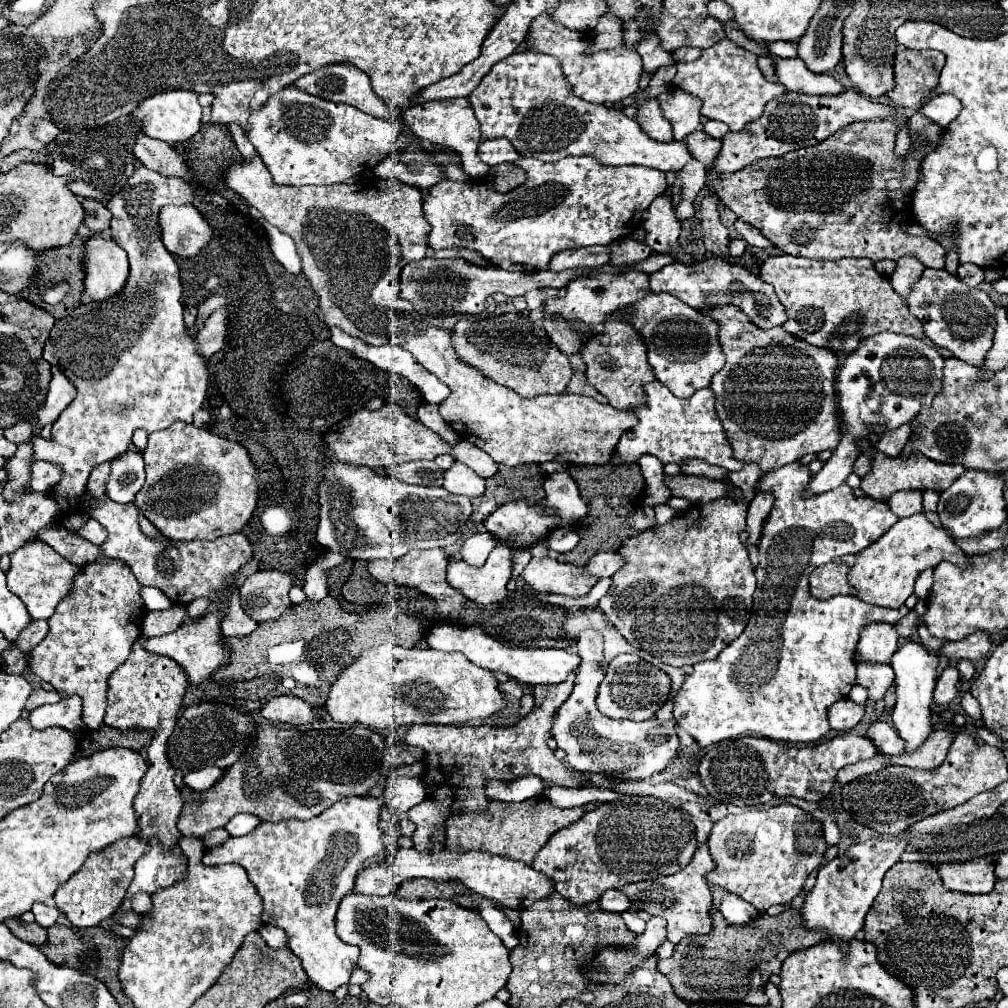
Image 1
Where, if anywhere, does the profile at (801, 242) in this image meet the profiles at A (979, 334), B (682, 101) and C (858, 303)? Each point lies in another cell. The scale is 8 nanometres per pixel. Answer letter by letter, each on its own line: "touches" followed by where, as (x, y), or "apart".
A: touches (934, 267)
B: apart
C: touches (825, 259)

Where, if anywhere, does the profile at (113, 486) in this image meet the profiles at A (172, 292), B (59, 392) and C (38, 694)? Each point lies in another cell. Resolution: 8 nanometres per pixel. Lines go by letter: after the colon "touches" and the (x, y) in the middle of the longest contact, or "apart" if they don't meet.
A: touches (118, 454)
B: apart
C: apart

